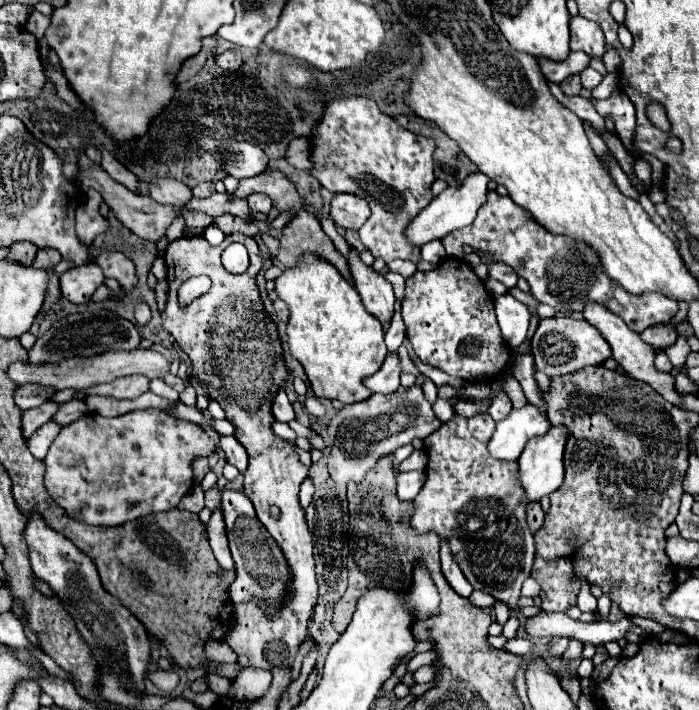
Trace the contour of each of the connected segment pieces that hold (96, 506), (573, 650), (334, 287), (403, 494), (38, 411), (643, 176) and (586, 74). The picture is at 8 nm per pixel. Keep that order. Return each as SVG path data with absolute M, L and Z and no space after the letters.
M134 410L116 418L86 414L76 422L64 426L60 434L54 438L44 458L44 484L50 496L58 498L58 504L68 512L68 516L90 526L118 526L140 516L166 512L174 508L194 484L194 460L206 458L214 450L214 440L204 432L200 424L180 422L174 416L168 416L164 410Z
M571 640L568 644L568 648L563 654L563 658L566 662L570 662L571 660L580 657L583 650L583 644L578 640Z
M306 254L298 268L290 268L282 272L280 278L276 278L276 292L290 308L290 322L286 330L290 354L304 366L314 394L326 400L340 400L342 404L366 400L372 392L366 390L364 378L378 372L388 350L384 344L382 324L366 312L356 288L348 284L342 274L326 260L318 260L316 256Z
M412 470L412 472L400 472L398 474L398 498L400 500L414 500L418 490L422 488L426 480L424 470Z
M46 402L46 404L38 406L38 408L26 410L26 412L22 414L22 434L28 438L38 426L46 424L48 420L52 420L52 416L54 416L54 412L56 412L58 408L60 408L60 404L56 404L56 402Z
M636 160L636 162L634 162L634 172L636 172L636 176L638 176L642 182L650 184L652 168L650 168L650 162L648 162L648 160Z
M586 68L580 76L582 76L582 88L586 90L594 90L602 82L602 74L596 72L594 68Z

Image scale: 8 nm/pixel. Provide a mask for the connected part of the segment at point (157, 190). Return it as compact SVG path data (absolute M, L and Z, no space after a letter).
M154 180L150 184L150 198L158 204L182 208L192 198L192 190L178 180Z

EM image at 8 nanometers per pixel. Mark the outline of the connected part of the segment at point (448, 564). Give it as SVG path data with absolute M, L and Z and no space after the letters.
M440 540L440 560L442 560L442 574L448 580L448 584L464 598L472 594L474 588L470 588L470 582L462 576L462 570L458 568L458 562L454 556L450 556L450 548L446 548L446 542Z

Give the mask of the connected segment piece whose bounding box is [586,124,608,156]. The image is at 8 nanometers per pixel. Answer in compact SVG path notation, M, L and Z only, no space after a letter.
M586 124L586 134L588 134L588 140L590 140L590 144L592 144L592 148L594 148L594 154L596 156L602 156L602 154L606 154L608 152L608 148L606 148L606 142Z

